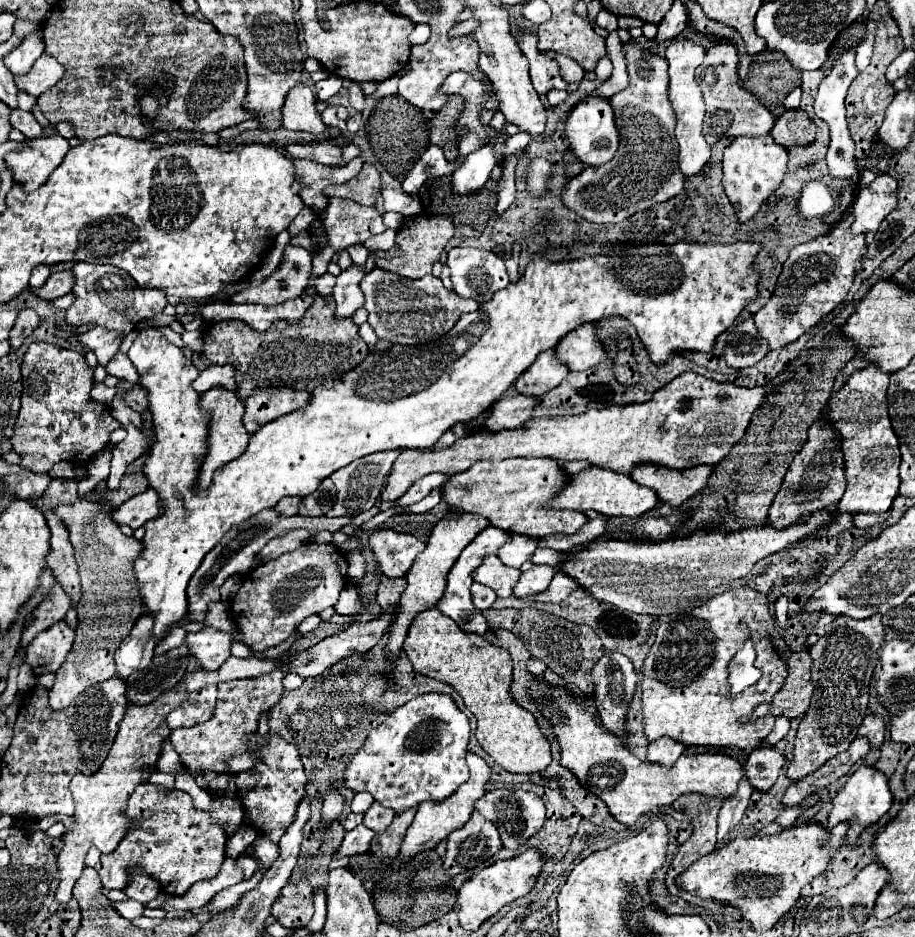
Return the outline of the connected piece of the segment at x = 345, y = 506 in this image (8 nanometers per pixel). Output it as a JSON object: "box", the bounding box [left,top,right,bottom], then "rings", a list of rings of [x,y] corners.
{"box":[327,450,399,516],"rings":[[[385,450],[381,454],[369,454],[369,458],[361,458],[357,462],[351,462],[349,466],[337,470],[331,474],[331,480],[337,488],[337,506],[335,510],[329,510],[327,516],[357,516],[363,510],[369,510],[377,504],[381,490],[385,488],[385,478],[391,472],[393,462],[397,460],[399,450]]]}

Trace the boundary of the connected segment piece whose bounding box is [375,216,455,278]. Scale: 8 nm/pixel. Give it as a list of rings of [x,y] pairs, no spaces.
[[[419,216],[419,220],[415,220],[413,224],[405,224],[403,228],[399,228],[395,238],[395,244],[399,246],[399,254],[391,260],[377,260],[375,266],[389,272],[397,272],[405,278],[421,278],[425,274],[431,274],[433,264],[439,260],[443,248],[453,238],[453,234],[455,234],[455,226],[449,220],[449,216]]]

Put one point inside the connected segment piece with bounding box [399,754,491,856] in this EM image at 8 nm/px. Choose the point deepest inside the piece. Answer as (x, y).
(432, 824)

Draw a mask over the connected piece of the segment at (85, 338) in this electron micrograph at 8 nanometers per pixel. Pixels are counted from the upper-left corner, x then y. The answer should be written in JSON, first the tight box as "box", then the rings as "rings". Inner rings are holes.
{"box":[77,326,123,366],"rings":[[[95,326],[93,330],[89,330],[87,334],[81,334],[77,338],[79,338],[79,342],[83,342],[85,346],[89,346],[95,352],[99,366],[107,366],[107,362],[115,356],[115,352],[119,350],[119,346],[123,342],[123,336],[119,336],[113,330],[103,328],[103,326]]]}

